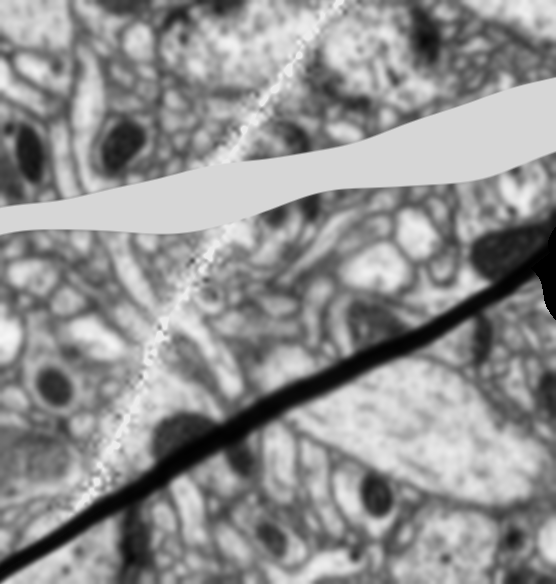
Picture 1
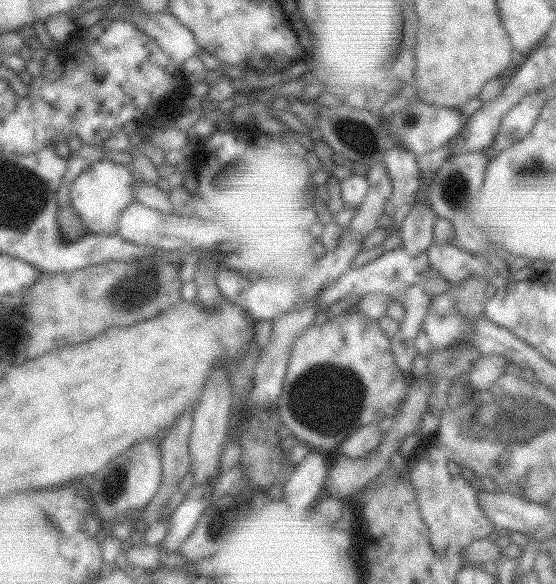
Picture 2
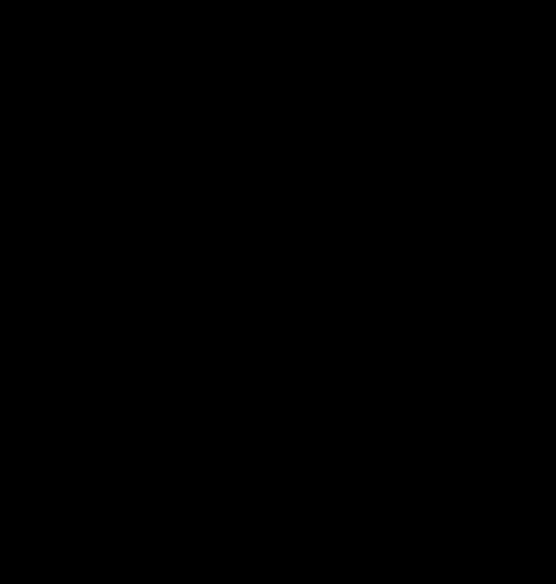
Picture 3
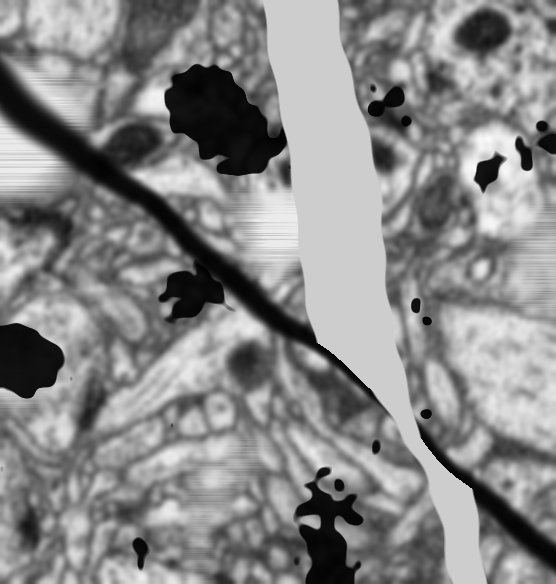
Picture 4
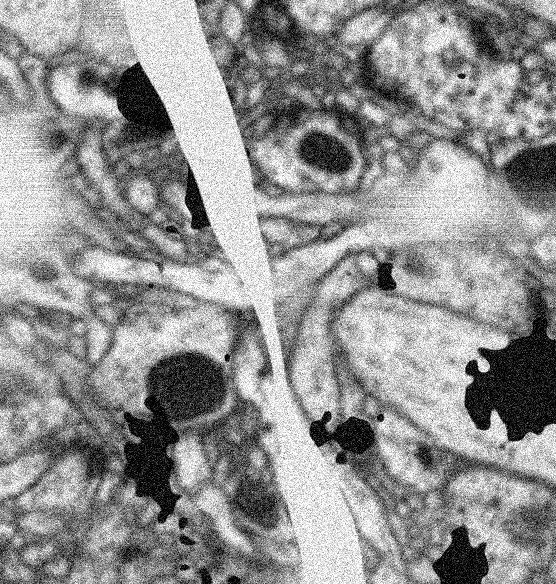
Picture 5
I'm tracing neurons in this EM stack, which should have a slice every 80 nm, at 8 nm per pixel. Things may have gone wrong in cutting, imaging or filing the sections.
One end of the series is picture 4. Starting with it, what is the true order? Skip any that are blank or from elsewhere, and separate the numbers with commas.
4, 5, 2, 1

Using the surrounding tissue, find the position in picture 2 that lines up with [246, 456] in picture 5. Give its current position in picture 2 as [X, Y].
[259, 465]

